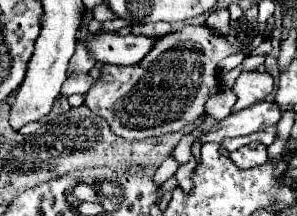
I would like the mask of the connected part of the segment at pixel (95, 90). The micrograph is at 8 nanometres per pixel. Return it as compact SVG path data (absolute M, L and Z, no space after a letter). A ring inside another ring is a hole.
M186 24L178 32L170 32L156 40L156 46L152 46L152 52L146 54L138 64L134 66L112 66L104 64L100 70L100 78L94 80L92 88L84 96L84 104L94 110L98 116L102 116L114 134L128 138L128 140L142 140L150 136L164 136L168 132L178 132L186 124L198 120L206 112L206 100L220 90L220 76L218 76L218 64L232 54L250 52L250 46L240 48L232 46L226 36L212 30L208 24Z

